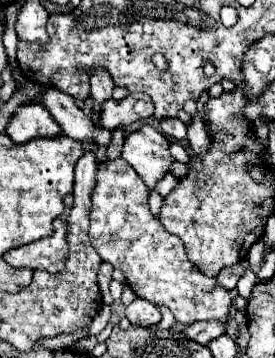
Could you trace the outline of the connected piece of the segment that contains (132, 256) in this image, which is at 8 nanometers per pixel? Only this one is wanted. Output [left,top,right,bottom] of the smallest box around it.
[89,157,231,325]

